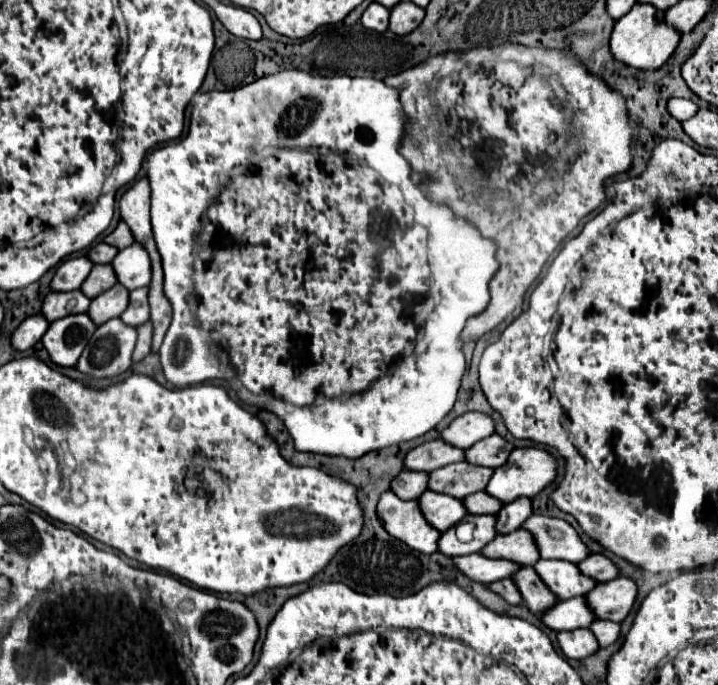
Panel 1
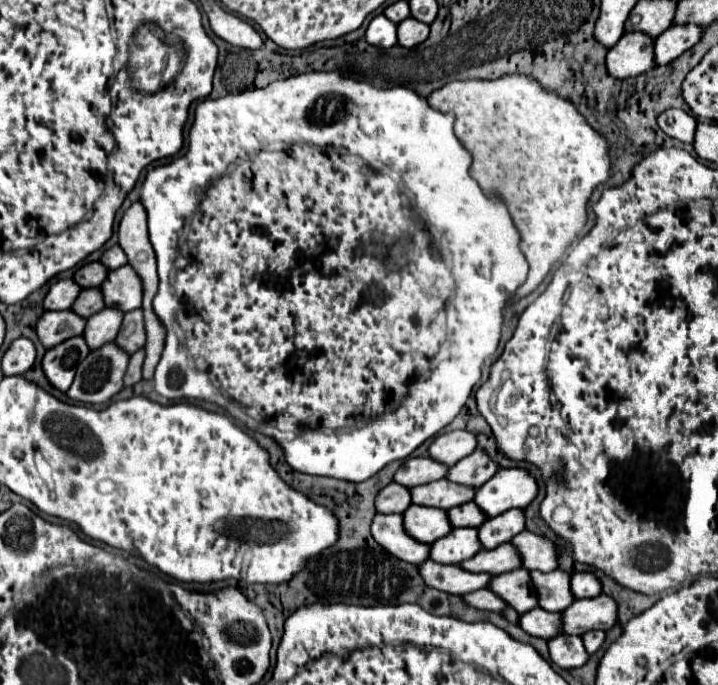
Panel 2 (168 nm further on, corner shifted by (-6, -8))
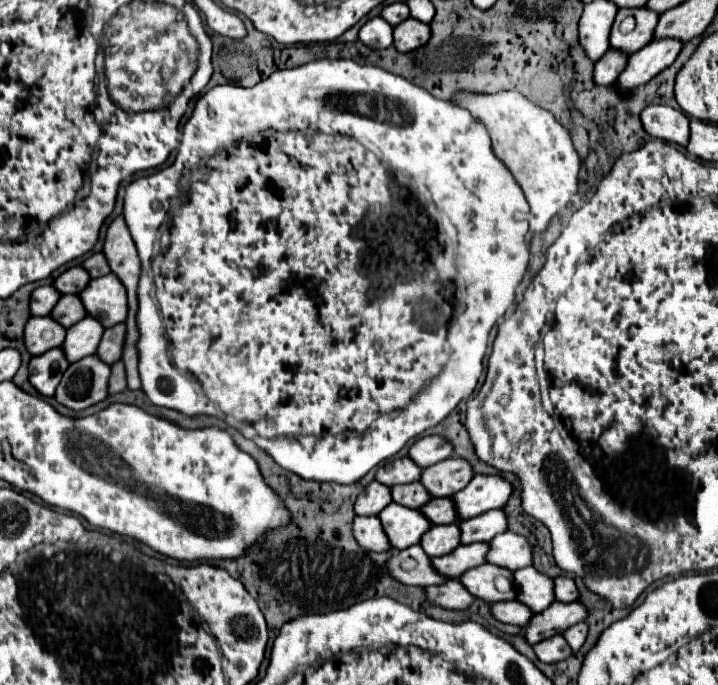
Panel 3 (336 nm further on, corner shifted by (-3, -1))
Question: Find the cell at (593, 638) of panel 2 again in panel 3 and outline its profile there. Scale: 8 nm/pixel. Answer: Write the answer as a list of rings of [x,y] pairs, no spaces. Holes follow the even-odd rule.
[[[579,622],[573,628],[569,628],[567,632],[563,632],[563,636],[569,642],[569,646],[573,648],[573,652],[577,652],[583,646],[583,642],[587,638],[587,630],[589,630],[589,626],[585,622]]]

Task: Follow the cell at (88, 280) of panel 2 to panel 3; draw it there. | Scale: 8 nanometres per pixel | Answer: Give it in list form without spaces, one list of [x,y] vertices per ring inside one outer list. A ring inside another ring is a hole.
[[[71,266],[69,270],[65,270],[57,280],[55,280],[55,288],[61,294],[79,294],[87,284],[89,284],[91,276],[83,266]]]

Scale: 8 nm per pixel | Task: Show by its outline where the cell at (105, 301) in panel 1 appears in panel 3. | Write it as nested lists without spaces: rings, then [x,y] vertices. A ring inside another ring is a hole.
[[[85,316],[81,322],[67,328],[67,338],[63,342],[63,350],[67,352],[69,362],[95,354],[99,348],[99,342],[103,338],[103,332],[105,332],[105,326],[99,324],[99,320],[93,316]]]

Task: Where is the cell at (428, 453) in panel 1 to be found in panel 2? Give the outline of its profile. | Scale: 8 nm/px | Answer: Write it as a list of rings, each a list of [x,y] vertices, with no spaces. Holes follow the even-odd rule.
[[[414,457],[408,459],[400,465],[400,469],[394,473],[394,481],[402,487],[416,487],[416,485],[426,485],[430,481],[444,479],[448,467],[432,461],[430,457]]]

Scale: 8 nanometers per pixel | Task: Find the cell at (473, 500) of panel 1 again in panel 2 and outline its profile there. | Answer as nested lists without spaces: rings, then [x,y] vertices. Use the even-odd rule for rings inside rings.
[[[474,501],[452,507],[450,511],[446,511],[446,515],[452,527],[480,527],[486,519],[486,515],[476,507]]]

